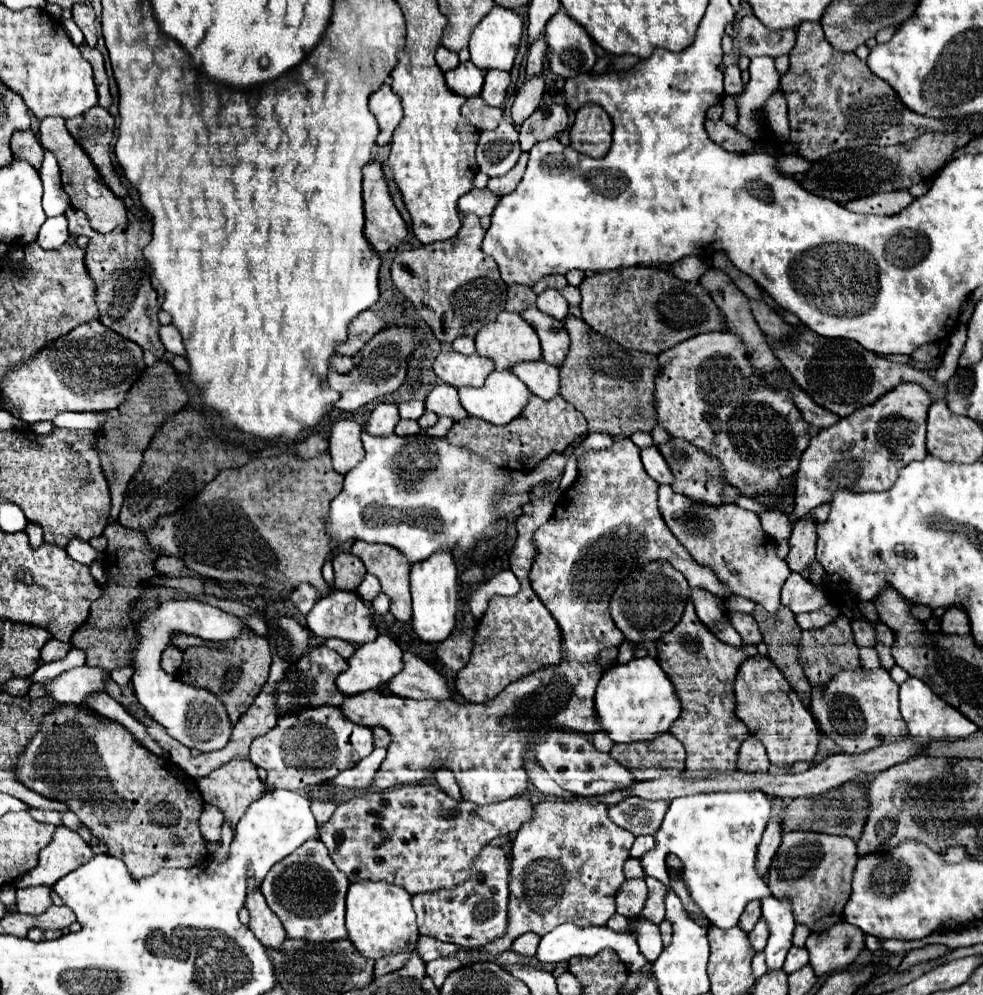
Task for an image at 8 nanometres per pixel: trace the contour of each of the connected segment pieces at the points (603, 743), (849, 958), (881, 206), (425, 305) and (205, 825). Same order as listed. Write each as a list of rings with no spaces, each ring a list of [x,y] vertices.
[[[599,730],[599,732],[593,734],[593,744],[595,744],[597,750],[601,750],[601,752],[609,752],[609,750],[613,748],[615,742],[607,736],[607,732],[601,732],[601,730]]]
[[[837,922],[831,928],[827,928],[825,932],[811,932],[811,936],[807,938],[805,946],[807,946],[809,956],[811,956],[809,964],[813,966],[813,970],[815,970],[817,976],[823,976],[823,974],[845,970],[859,956],[859,952],[863,950],[863,946],[865,946],[865,934],[859,928],[853,928],[851,924]]]
[[[895,190],[887,194],[873,194],[869,198],[849,200],[845,208],[861,214],[897,214],[913,202],[913,196],[907,190]]]
[[[467,214],[459,234],[451,240],[401,252],[393,260],[391,276],[395,286],[413,302],[439,342],[451,344],[459,336],[475,336],[483,324],[505,310],[507,284],[497,272],[495,260],[481,252],[483,236],[485,230],[479,218]]]
[[[211,804],[205,806],[201,820],[199,820],[199,828],[205,840],[209,842],[221,842],[221,826],[223,826],[223,812],[219,812],[219,808],[215,810]]]

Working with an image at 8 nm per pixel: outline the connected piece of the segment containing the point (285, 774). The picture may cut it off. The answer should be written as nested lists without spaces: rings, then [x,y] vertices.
[[[339,706],[305,708],[299,714],[279,716],[275,728],[257,736],[251,744],[251,762],[267,772],[267,788],[303,790],[331,782],[339,772],[353,768],[373,752],[373,732],[347,720]]]

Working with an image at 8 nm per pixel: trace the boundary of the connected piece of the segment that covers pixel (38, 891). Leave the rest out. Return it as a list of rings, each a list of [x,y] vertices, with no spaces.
[[[31,886],[17,890],[17,908],[23,914],[39,916],[51,906],[51,888],[49,886]]]

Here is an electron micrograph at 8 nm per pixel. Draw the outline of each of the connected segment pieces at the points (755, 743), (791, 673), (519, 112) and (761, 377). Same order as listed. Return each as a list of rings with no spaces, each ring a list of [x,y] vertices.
[[[747,736],[745,742],[741,744],[737,768],[743,772],[759,774],[759,772],[767,772],[769,764],[771,762],[769,762],[769,756],[765,752],[765,746],[755,736]]]
[[[755,606],[755,610],[751,612],[751,616],[755,618],[755,622],[759,624],[759,630],[763,634],[763,642],[767,644],[769,648],[769,660],[781,670],[781,674],[787,678],[789,686],[793,688],[793,692],[799,696],[799,700],[809,708],[809,702],[811,702],[811,686],[807,684],[807,680],[803,678],[803,668],[797,660],[797,648],[799,648],[799,640],[801,640],[801,628],[799,624],[795,622],[795,614],[787,608],[787,606],[781,606],[777,614],[769,616],[769,612],[765,612],[765,608],[761,606]]]
[[[535,76],[533,80],[527,80],[523,84],[523,88],[517,92],[515,96],[515,102],[511,106],[511,118],[513,118],[513,124],[515,126],[521,126],[523,120],[535,112],[535,108],[539,106],[541,102],[541,96],[543,96],[543,90],[545,90],[545,82],[541,76]]]
[[[729,332],[697,334],[675,348],[661,352],[657,358],[661,366],[661,372],[655,378],[655,412],[659,426],[663,426],[671,438],[685,438],[705,454],[717,458],[723,466],[725,480],[741,494],[749,498],[759,498],[761,494],[773,492],[781,494],[785,482],[759,482],[759,472],[775,474],[777,480],[779,476],[795,476],[801,452],[809,446],[809,424],[791,402],[783,378],[759,372],[755,376],[739,336]]]

